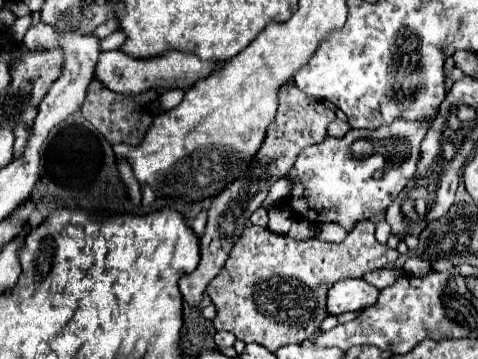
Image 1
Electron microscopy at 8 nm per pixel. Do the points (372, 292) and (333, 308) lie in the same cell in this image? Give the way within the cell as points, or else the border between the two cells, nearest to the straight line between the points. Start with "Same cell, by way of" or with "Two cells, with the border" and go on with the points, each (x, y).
Same cell, by way of (360, 295), (332, 303)

